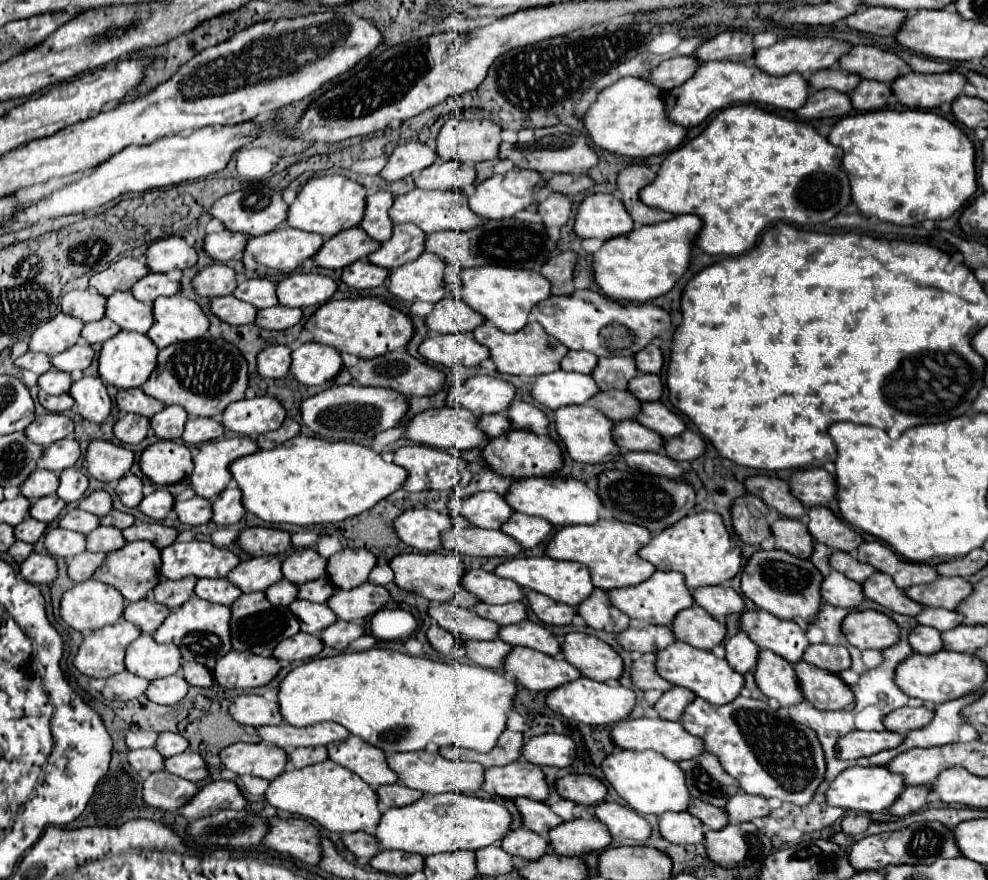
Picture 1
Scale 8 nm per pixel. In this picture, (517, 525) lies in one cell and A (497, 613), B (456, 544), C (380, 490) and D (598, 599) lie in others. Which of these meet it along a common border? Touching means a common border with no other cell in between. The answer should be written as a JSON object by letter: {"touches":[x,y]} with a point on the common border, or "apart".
{"A":"apart","B":{"touches":[512,537]},"C":"apart","D":"apart"}

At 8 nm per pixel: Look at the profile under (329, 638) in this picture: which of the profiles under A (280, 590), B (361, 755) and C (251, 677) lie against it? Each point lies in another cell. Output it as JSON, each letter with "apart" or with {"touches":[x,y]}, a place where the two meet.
{"A":"apart","B":"apart","C":"apart"}

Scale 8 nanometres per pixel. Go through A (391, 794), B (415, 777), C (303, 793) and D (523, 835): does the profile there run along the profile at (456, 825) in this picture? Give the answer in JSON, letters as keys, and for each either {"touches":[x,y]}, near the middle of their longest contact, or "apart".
{"A":{"touches":[403,805]},"B":{"touches":[447,792]},"C":{"touches":[379,820]},"D":{"touches":[505,836]}}

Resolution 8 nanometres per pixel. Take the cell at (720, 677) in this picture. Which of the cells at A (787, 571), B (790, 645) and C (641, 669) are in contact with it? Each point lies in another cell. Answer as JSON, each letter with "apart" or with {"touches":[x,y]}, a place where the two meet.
{"A":"apart","B":"apart","C":{"touches":[659,673]}}

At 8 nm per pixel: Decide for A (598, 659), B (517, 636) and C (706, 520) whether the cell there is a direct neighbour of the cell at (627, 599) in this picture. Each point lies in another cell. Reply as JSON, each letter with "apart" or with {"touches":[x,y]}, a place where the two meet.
{"A":"apart","B":"apart","C":{"touches":[681,576]}}

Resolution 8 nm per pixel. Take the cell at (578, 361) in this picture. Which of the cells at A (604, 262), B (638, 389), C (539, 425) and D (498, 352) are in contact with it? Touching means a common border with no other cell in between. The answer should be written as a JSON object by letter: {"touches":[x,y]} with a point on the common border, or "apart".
{"A":"apart","B":"apart","C":"apart","D":{"touches":[562,359]}}

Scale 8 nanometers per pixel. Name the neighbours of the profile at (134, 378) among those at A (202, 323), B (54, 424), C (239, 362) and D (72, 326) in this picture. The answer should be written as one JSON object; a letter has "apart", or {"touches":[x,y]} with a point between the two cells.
{"A":{"touches":[152,342]},"B":"apart","C":{"touches":[154,368]},"D":"apart"}

